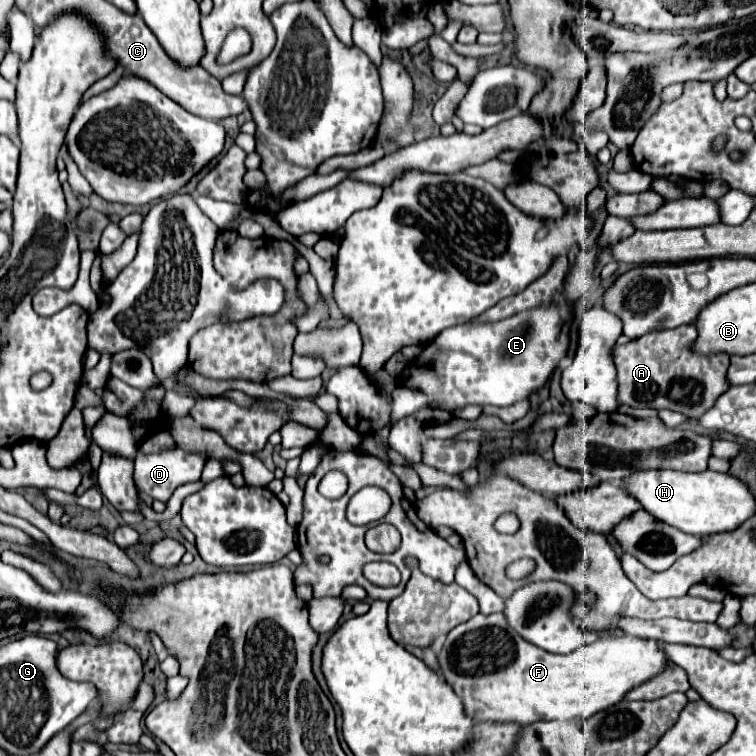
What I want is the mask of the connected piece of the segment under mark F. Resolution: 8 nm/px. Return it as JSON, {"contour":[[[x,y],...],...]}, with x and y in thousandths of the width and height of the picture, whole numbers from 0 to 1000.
{"contour":[[[630,812],[614,825],[606,825],[593,836],[585,860],[579,862],[579,873],[587,889],[590,902],[603,913],[603,918],[614,926],[614,939],[624,947],[627,955],[688,955],[704,958],[714,952],[759,952],[759,950],[780,950],[783,944],[812,934],[825,926],[831,915],[860,902],[870,892],[876,892],[886,876],[884,865],[857,844],[841,841],[820,841],[820,844],[794,844],[783,852],[772,852],[757,865],[741,868],[720,862],[706,852],[696,849],[677,833],[664,812]]]}

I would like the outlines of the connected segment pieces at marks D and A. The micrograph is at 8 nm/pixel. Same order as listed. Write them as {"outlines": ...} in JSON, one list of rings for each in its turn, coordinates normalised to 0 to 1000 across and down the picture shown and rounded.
{"outlines":[[[[235,587],[230,593],[209,598],[209,601],[183,601],[183,611],[180,611],[180,622],[177,622],[180,646],[204,661],[222,664],[228,651],[235,643],[241,643],[246,638],[265,635],[272,608],[275,608],[272,598],[249,598],[249,595],[241,595]]],[[[907,429],[889,437],[862,437],[849,447],[810,460],[810,476],[817,492],[817,532],[836,540],[884,540],[899,542],[913,553],[923,553],[947,532],[963,511],[958,511],[963,489],[963,468],[926,468],[918,463],[923,437]]]]}

